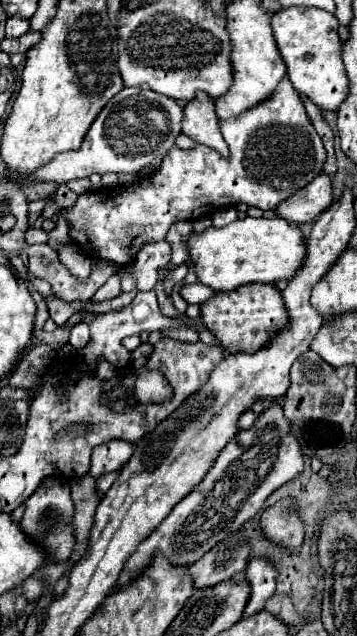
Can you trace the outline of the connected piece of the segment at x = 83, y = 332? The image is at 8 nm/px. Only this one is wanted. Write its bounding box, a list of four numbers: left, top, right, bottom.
[69,323,89,349]

